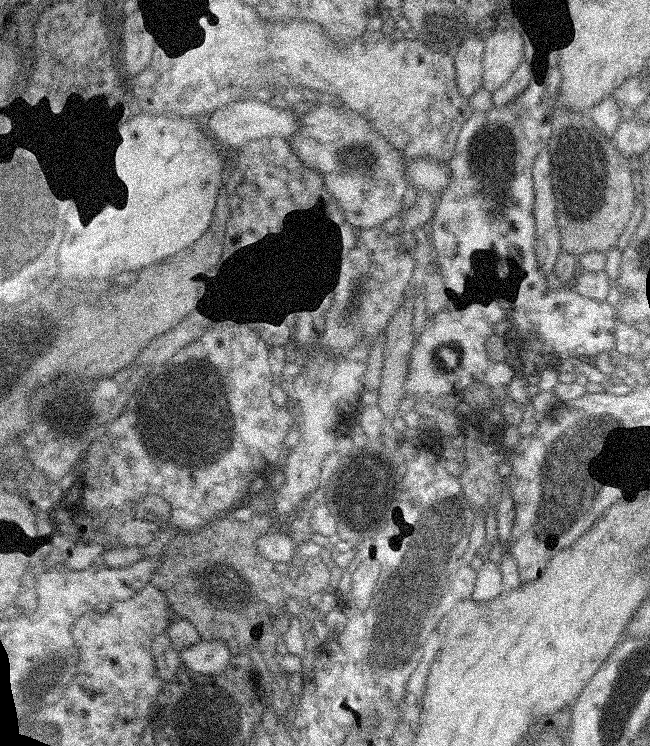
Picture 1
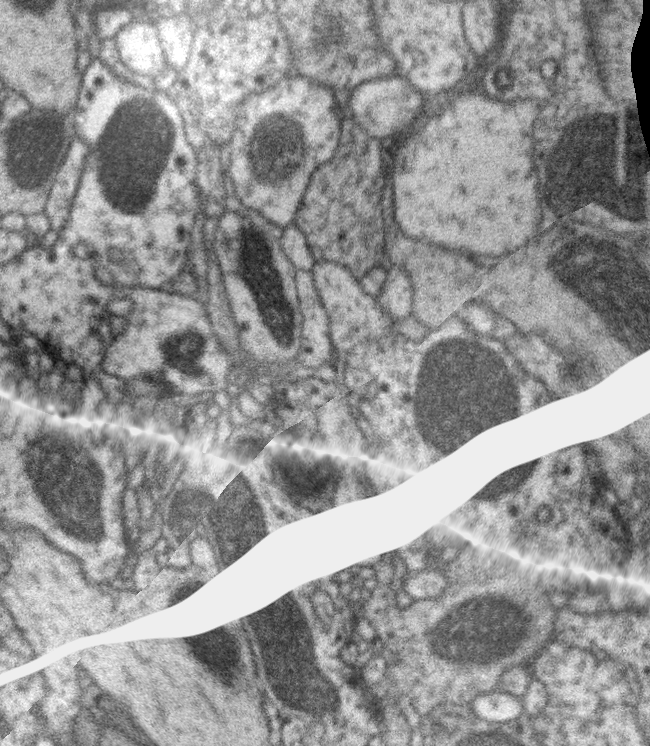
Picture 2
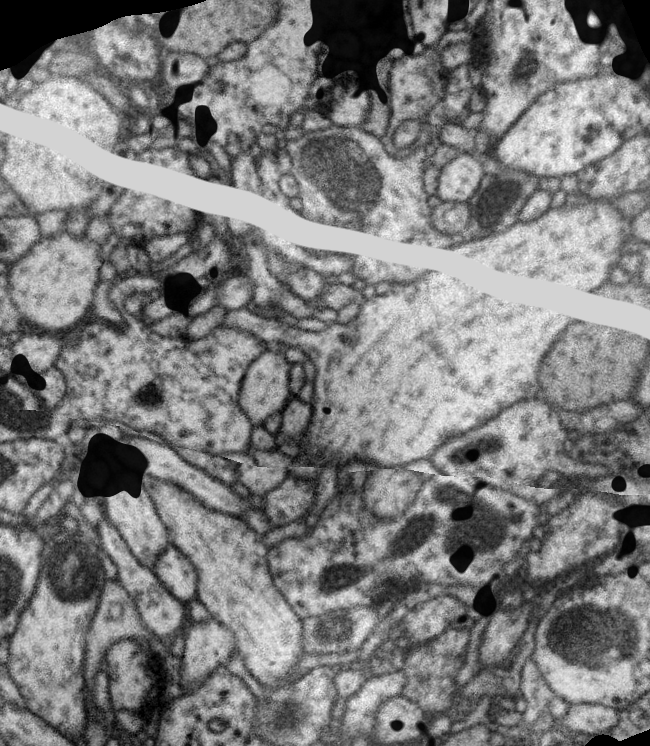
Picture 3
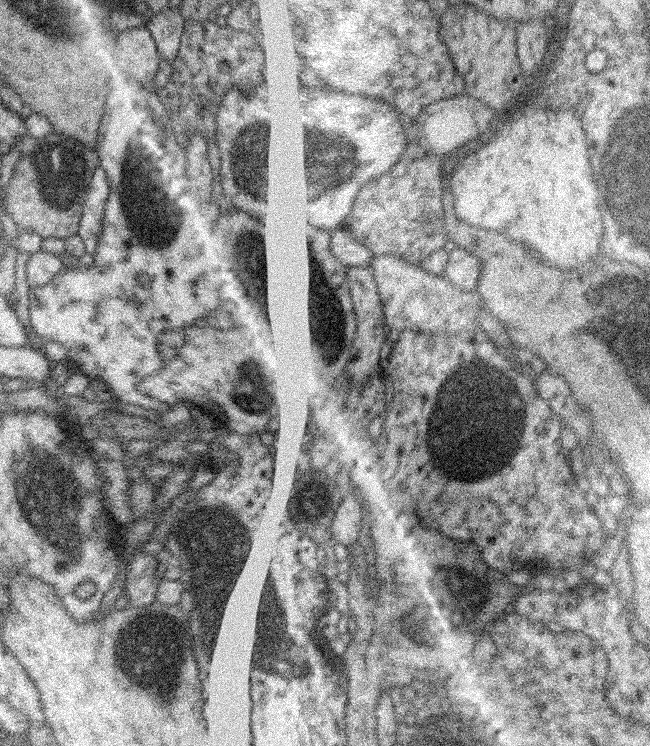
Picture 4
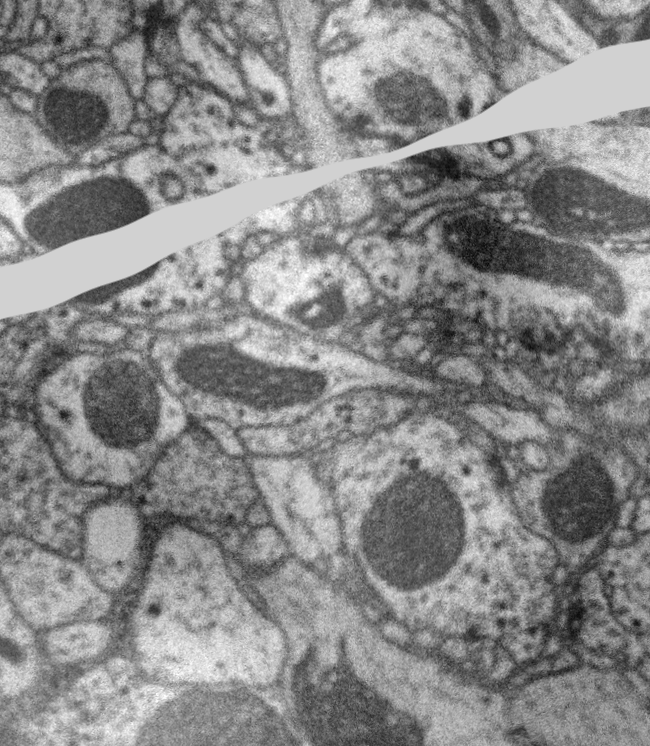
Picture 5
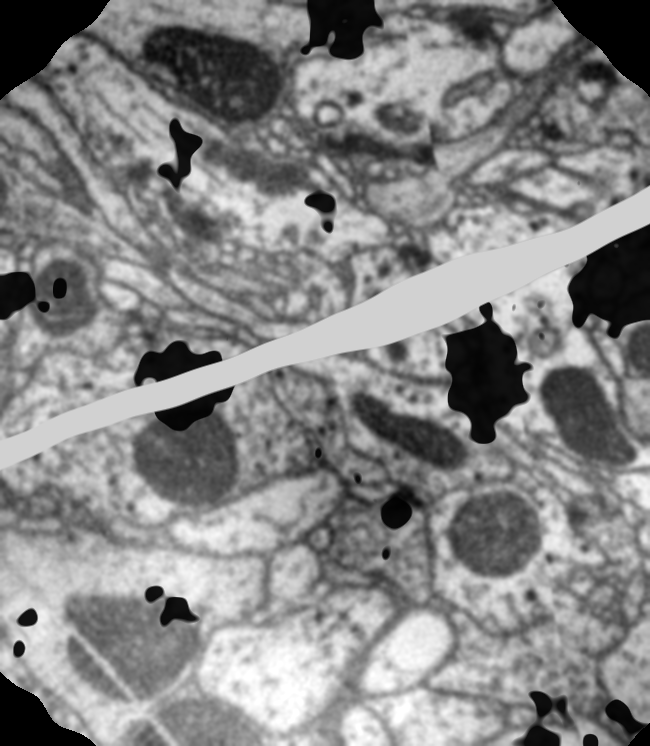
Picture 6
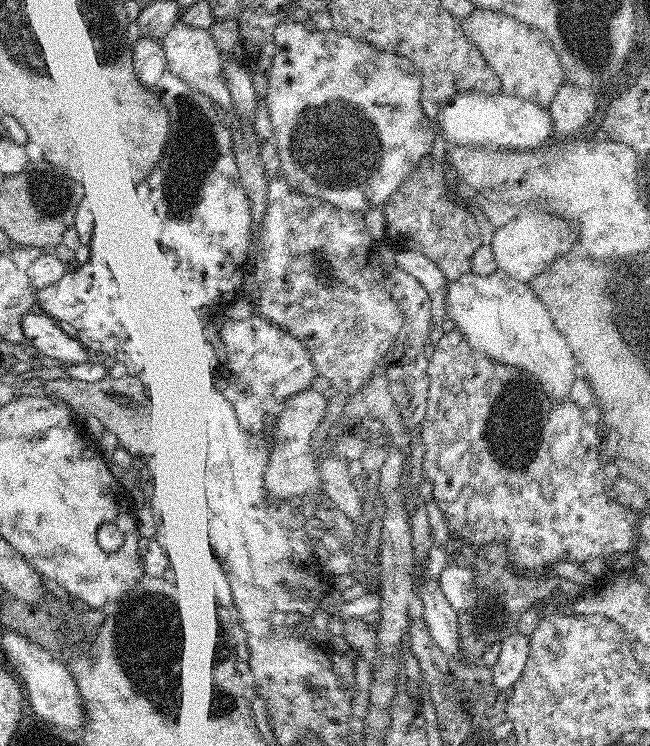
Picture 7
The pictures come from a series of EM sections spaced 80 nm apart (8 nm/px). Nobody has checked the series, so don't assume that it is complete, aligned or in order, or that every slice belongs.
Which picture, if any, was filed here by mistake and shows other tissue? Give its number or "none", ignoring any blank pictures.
3

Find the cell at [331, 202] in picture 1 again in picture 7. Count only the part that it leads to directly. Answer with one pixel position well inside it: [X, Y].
[422, 218]

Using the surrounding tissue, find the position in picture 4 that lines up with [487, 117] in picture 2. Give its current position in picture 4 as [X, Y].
[536, 120]

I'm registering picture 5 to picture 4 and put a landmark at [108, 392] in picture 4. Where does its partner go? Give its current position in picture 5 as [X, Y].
[301, 156]

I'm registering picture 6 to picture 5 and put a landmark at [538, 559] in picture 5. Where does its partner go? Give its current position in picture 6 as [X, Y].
[56, 372]

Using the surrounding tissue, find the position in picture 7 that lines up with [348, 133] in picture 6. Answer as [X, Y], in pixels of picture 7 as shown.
[109, 506]

